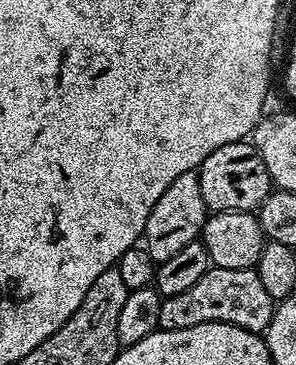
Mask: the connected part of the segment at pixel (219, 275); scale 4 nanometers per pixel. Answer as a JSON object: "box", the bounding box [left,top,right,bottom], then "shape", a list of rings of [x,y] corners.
{"box":[159,266,276,333],"shape":[[[208,266],[207,271],[201,277],[201,281],[196,281],[194,285],[189,285],[185,293],[166,296],[160,305],[159,327],[164,331],[173,329],[189,329],[193,325],[202,323],[232,323],[246,331],[256,333],[266,332],[271,314],[274,313],[276,304],[265,293],[265,285],[261,285],[261,277],[257,277],[254,269],[221,269],[220,267]]]}

